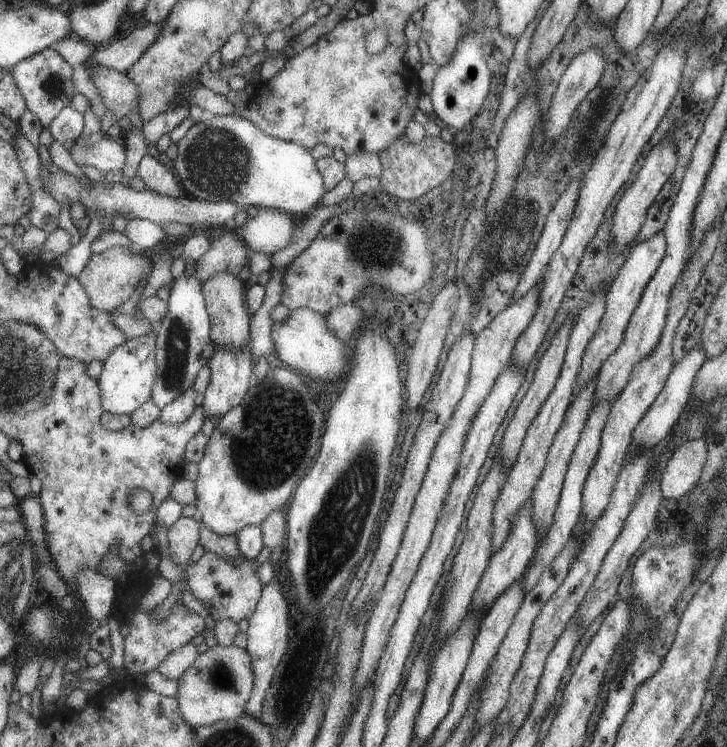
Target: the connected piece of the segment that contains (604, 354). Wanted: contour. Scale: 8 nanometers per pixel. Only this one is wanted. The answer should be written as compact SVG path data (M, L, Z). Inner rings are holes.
M663 228L653 236L650 236L650 238L642 240L636 247L630 248L628 259L620 268L607 293L606 311L600 320L596 333L591 336L590 343L583 355L582 367L573 389L573 398L592 377L598 376L599 369L603 366L603 363L615 353L616 348L623 342L624 330L627 329L628 322L636 306L639 305L648 282L651 282L651 279L655 277L659 267L662 265L663 259L667 255L666 251L667 236Z

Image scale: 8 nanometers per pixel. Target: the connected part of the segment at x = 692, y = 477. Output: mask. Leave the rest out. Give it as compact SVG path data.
M705 436L680 443L674 450L661 479L664 499L682 497L700 480L709 447Z

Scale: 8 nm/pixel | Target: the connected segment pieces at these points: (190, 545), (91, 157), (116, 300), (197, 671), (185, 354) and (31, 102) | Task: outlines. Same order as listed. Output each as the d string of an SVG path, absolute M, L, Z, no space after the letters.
M197 517L178 518L178 521L167 530L168 552L180 567L190 566L190 558L201 538L201 524Z
M106 137L98 143L80 139L72 148L73 160L80 166L94 167L106 174L123 170L125 148L121 140Z
M114 246L102 254L93 254L79 280L90 294L93 306L100 311L113 314L113 311L136 292L140 281L151 275L151 270L150 262L142 253L134 252L131 247Z
M217 645L200 654L180 679L177 699L184 721L192 727L214 725L219 721L236 720L244 714L252 690L253 660L246 649L235 645Z
M183 275L174 280L167 302L167 314L158 324L154 334L158 340L155 346L158 376L155 378L150 399L162 410L185 391L194 388L199 373L211 362L217 350L210 336L211 318L203 296L203 284L194 275Z
M54 46L20 62L11 72L27 99L29 110L38 116L45 127L52 127L54 120L72 106L78 94L72 82L74 67Z

